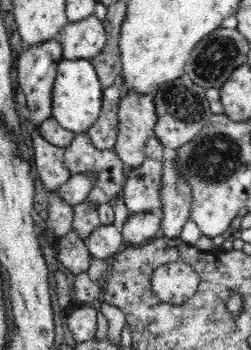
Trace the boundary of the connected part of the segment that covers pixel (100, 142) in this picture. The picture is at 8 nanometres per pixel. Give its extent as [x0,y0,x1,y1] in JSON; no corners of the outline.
[87,75,126,151]

